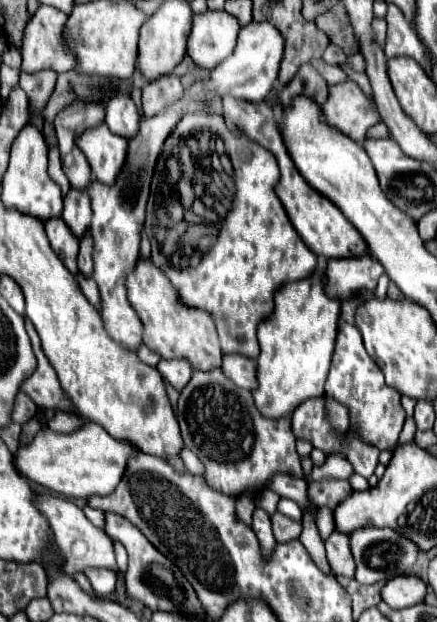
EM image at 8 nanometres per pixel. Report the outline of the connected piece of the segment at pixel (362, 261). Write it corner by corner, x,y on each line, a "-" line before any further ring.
362,254
360,258
328,260
326,278
330,278
330,282
326,282
326,292
334,298
344,300
358,292
360,288
374,290
382,274
384,274
382,264
370,254

